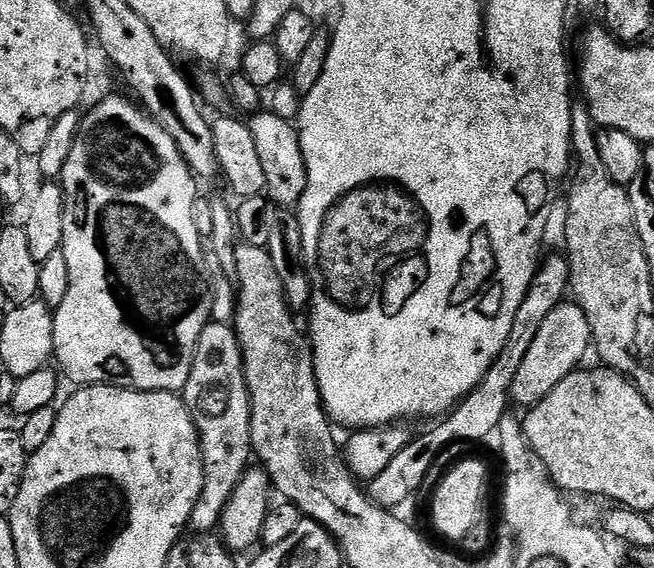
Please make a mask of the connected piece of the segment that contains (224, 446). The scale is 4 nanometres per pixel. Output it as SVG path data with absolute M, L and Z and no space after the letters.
M209 322L202 334L198 334L198 346L194 350L194 362L190 366L190 378L182 399L196 427L202 454L202 494L198 494L198 502L194 502L188 528L196 534L212 534L219 529L220 515L226 510L254 456L250 434L252 407L244 359L231 323Z

